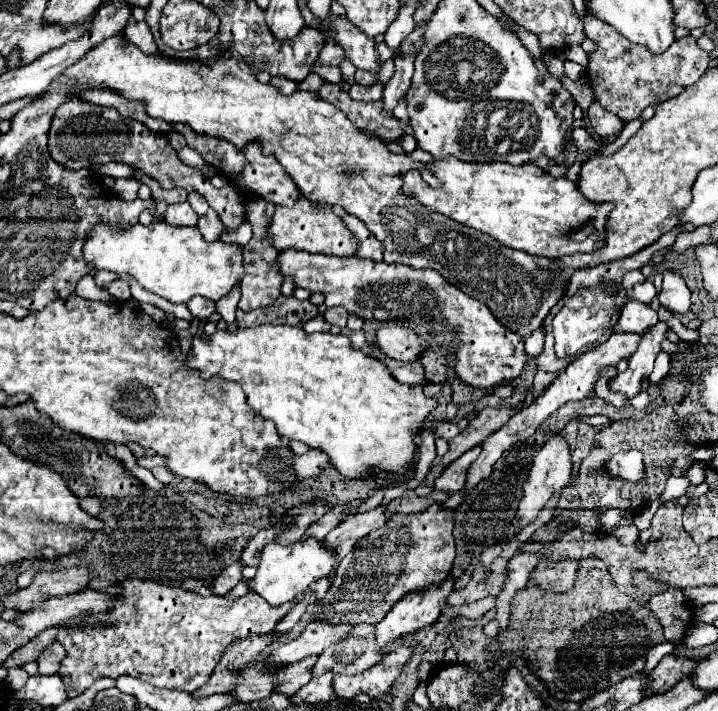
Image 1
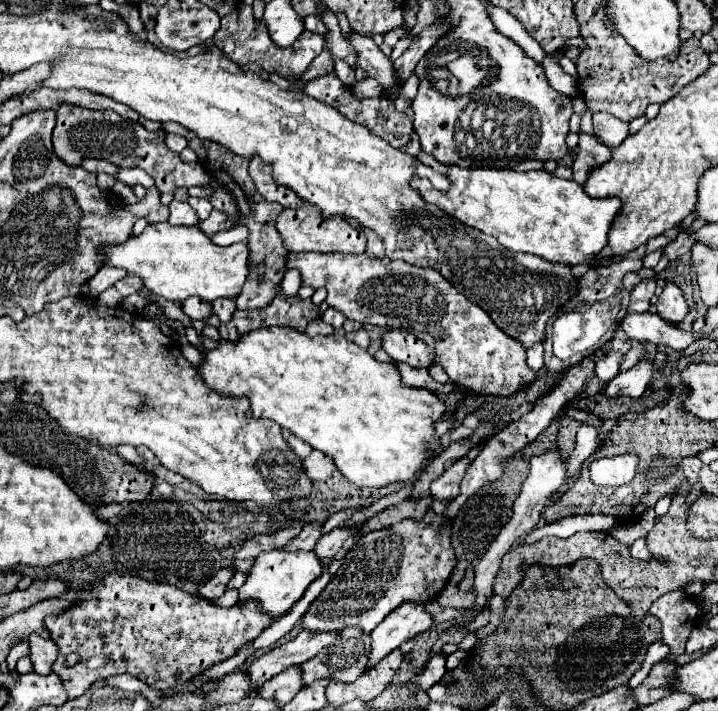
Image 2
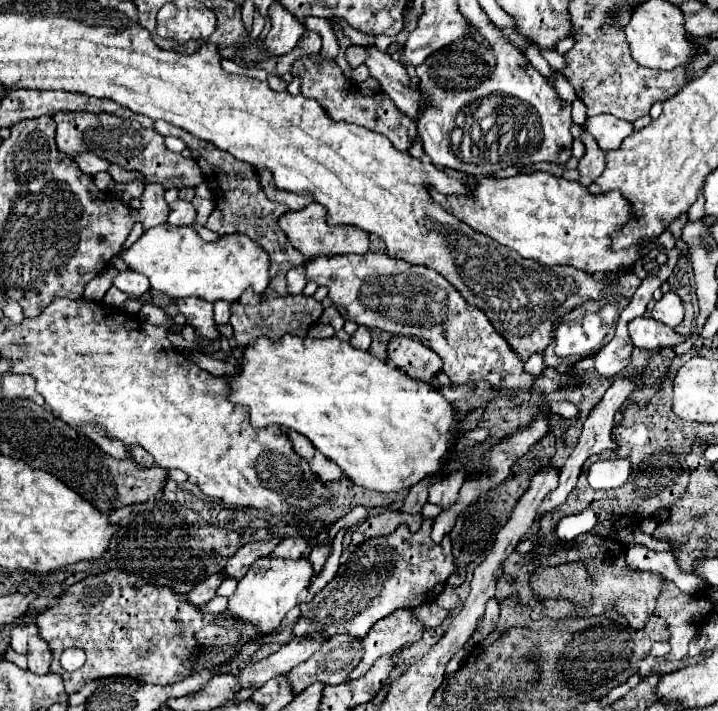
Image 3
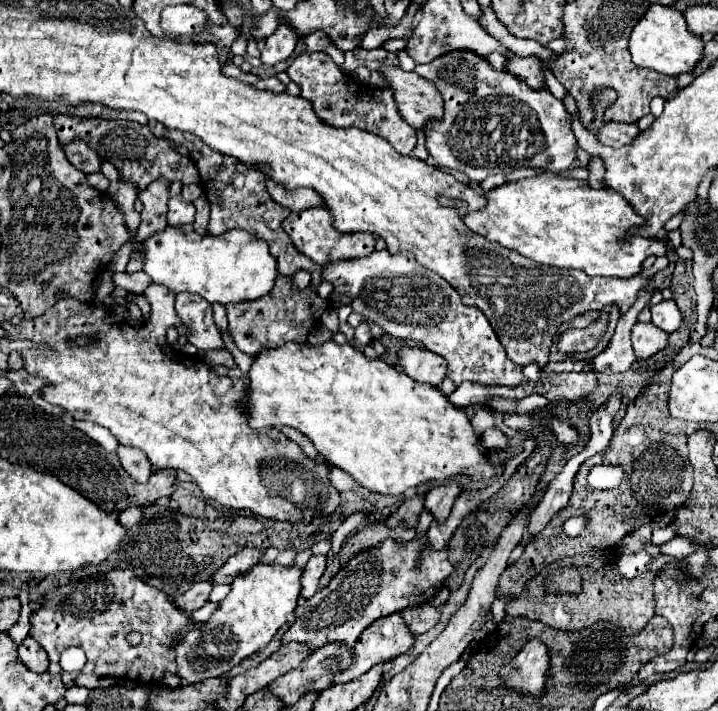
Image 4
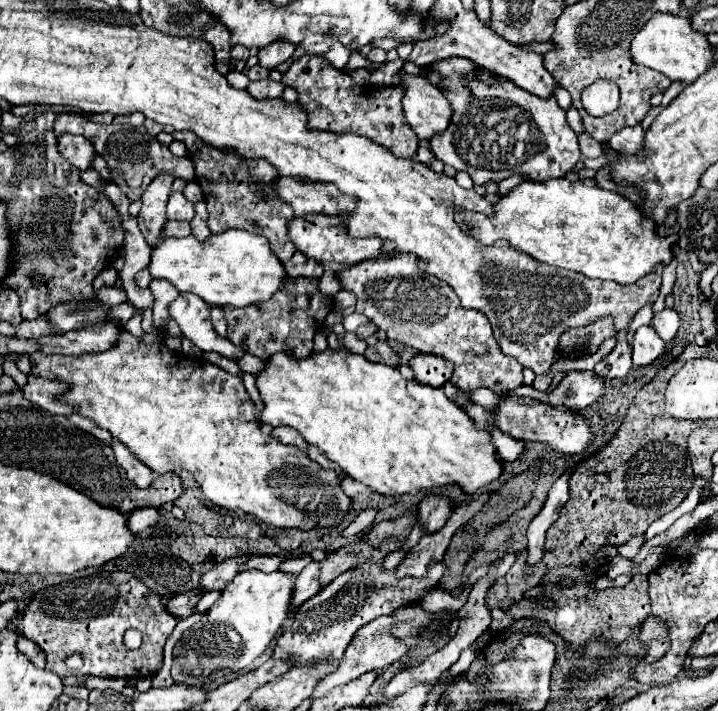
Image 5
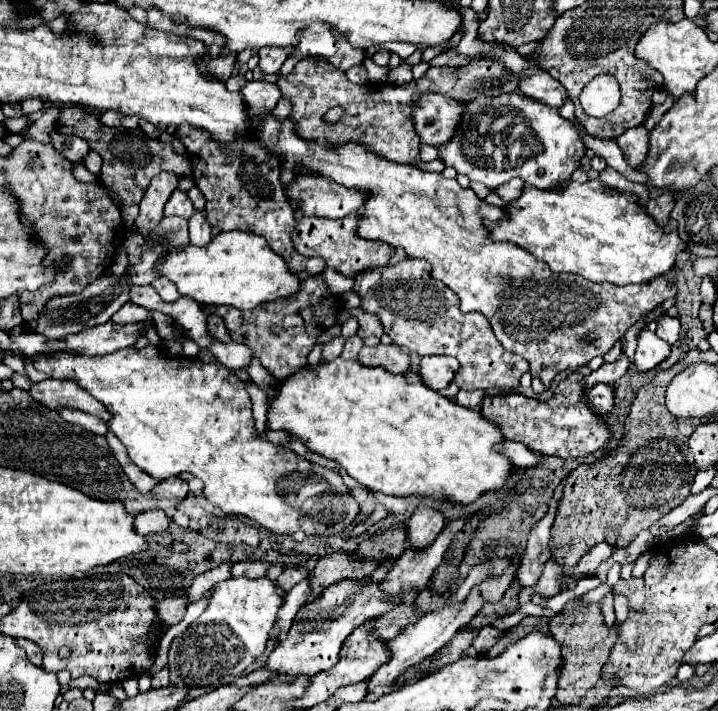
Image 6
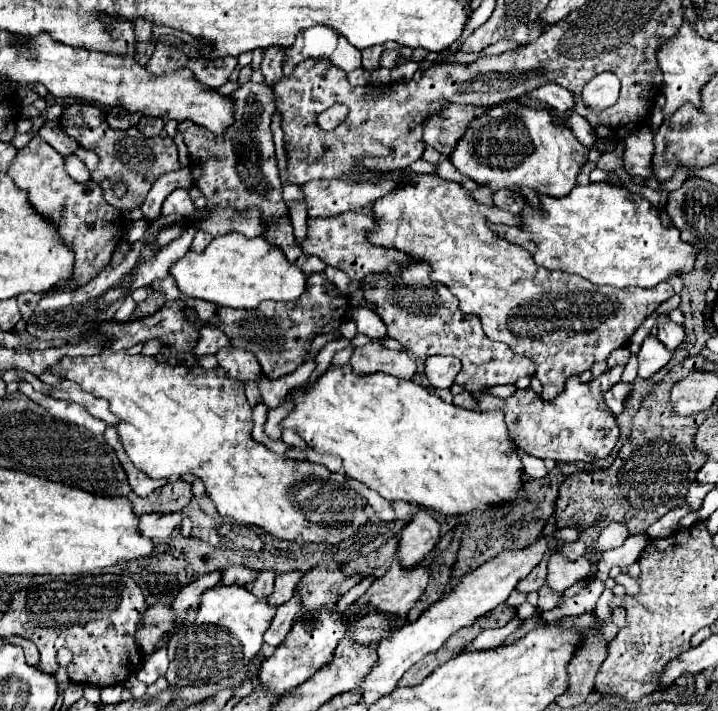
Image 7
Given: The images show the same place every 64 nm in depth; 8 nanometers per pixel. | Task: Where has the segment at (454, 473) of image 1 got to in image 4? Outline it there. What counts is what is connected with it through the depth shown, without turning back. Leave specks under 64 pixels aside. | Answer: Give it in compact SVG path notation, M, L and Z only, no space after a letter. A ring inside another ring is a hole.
M456 482L434 486L424 498L424 510L428 510L438 524L442 524L448 518L458 494L460 494L460 486Z

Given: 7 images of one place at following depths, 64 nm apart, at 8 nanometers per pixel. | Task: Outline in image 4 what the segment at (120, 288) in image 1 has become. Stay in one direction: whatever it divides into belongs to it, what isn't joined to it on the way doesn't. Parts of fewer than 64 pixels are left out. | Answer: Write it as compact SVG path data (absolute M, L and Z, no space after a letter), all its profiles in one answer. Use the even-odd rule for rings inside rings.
M136 272L136 274L114 274L114 282L116 282L116 286L126 288L128 292L142 294L148 288L150 278L144 272Z

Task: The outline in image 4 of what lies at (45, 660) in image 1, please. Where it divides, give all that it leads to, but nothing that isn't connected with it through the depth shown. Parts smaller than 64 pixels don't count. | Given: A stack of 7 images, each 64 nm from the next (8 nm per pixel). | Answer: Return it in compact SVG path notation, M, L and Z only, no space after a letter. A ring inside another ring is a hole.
M30 636L20 644L18 654L24 660L24 664L28 664L28 668L32 668L32 672L46 672L48 670L48 664L50 664L48 654Z

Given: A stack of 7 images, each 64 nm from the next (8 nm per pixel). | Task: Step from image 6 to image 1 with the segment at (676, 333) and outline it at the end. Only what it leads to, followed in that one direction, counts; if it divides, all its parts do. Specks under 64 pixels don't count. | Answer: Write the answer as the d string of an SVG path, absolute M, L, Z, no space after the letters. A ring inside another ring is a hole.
M672 270L664 272L662 290L658 292L660 306L672 312L674 316L682 316L690 310L690 290L684 282L684 278Z

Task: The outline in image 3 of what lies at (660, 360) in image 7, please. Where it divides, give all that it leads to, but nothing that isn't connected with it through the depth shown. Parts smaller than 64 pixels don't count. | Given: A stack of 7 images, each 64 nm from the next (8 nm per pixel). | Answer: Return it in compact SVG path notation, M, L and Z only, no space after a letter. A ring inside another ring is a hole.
M640 316L632 320L632 324L628 324L628 330L634 342L634 348L640 348L640 350L658 350L658 348L676 346L684 342L684 338L678 336L672 328L664 324L656 324L656 320L652 318Z

